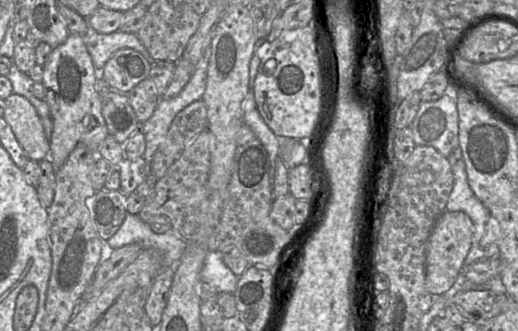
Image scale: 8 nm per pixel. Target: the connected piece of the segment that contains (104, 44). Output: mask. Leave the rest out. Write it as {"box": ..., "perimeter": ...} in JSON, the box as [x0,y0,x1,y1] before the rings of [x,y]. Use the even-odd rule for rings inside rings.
{"box":[82,27,154,69],"perimeter":[[[90,27],[88,33],[82,36],[82,39],[95,69],[103,69],[109,58],[122,48],[132,48],[140,52],[150,62],[154,60],[150,57],[148,50],[142,44],[137,34],[125,33],[120,30],[110,34],[101,34]]]}

